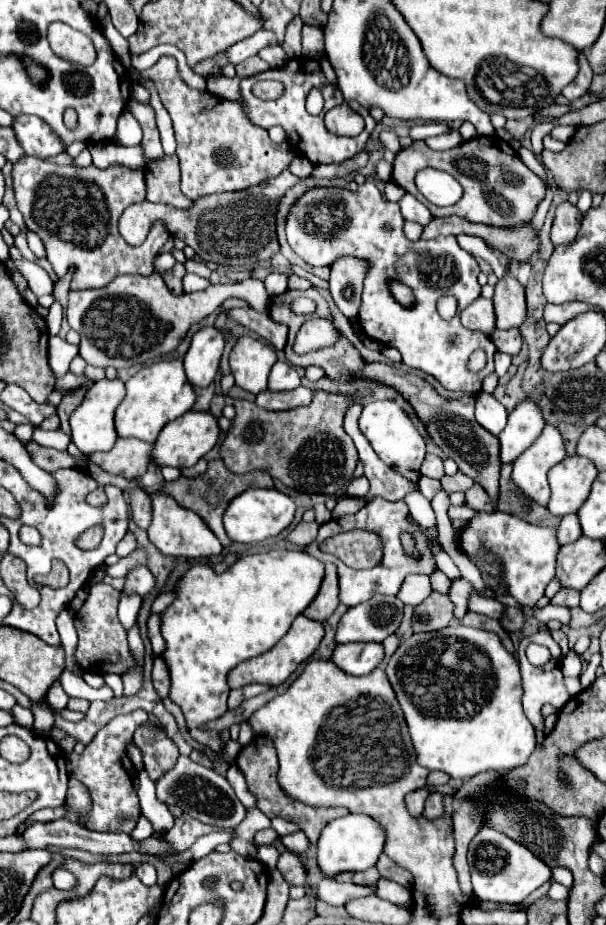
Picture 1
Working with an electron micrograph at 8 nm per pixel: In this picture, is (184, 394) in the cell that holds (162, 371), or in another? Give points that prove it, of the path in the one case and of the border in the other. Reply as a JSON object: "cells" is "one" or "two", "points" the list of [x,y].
{"cells":"one","points":[[173,407]]}

